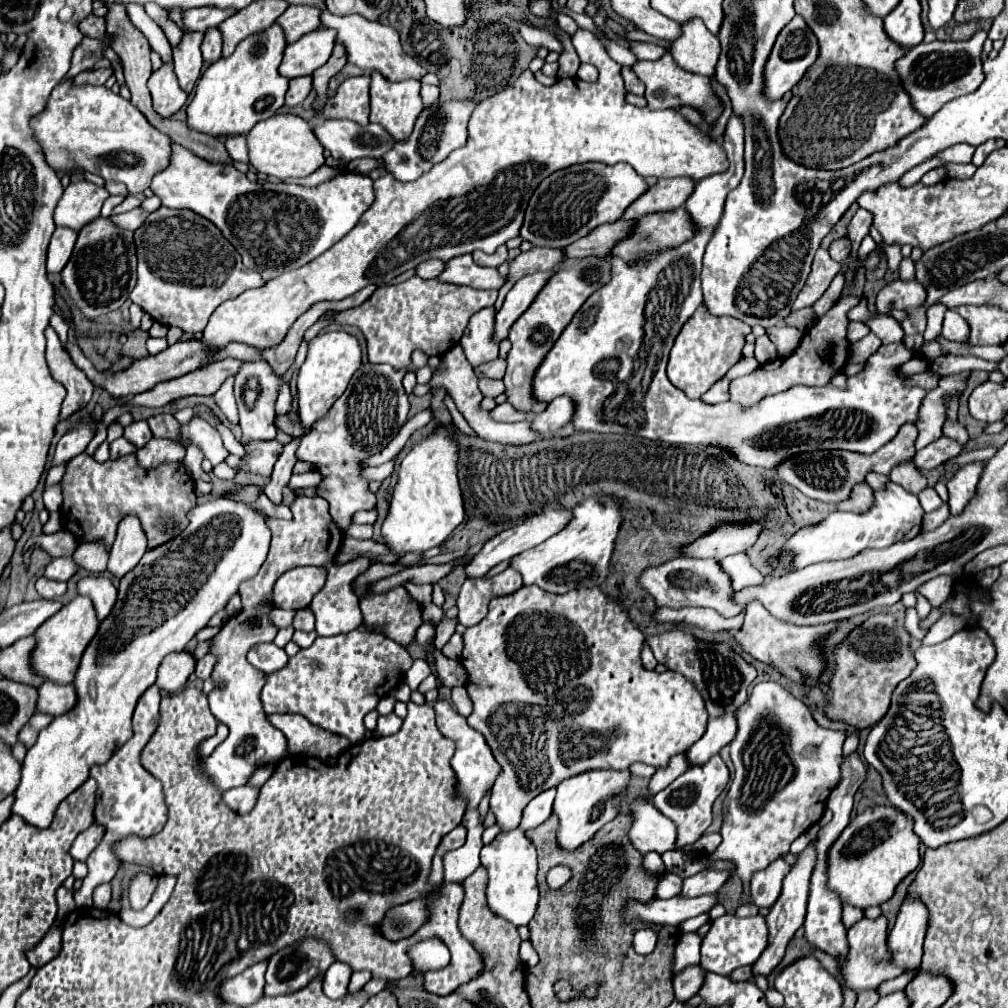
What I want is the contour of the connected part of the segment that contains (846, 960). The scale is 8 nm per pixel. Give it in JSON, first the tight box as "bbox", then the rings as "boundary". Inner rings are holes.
{"bbox":[836,916,904,994],"boundary":[[[878,916],[874,920],[870,918],[862,918],[858,924],[854,924],[848,930],[848,954],[836,958],[838,962],[838,970],[842,976],[842,988],[850,988],[856,994],[864,992],[864,990],[876,990],[882,982],[900,976],[904,970],[890,966],[888,962],[888,950],[886,950],[886,918]]]}

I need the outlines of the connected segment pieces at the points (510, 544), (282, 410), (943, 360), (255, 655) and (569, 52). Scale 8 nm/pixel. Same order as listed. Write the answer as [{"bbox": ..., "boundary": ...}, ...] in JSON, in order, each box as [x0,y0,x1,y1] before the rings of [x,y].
[{"bbox":[462,510,570,578],"boundary":[[[560,510],[560,512],[542,512],[542,514],[536,514],[528,520],[524,520],[522,524],[518,526],[512,526],[500,534],[496,534],[494,538],[490,538],[482,550],[478,554],[474,554],[464,566],[462,566],[462,572],[466,578],[482,578],[492,566],[504,562],[504,560],[510,560],[514,558],[516,554],[520,554],[522,550],[528,550],[530,546],[536,546],[540,542],[544,542],[546,538],[550,538],[552,534],[556,534],[558,530],[562,530],[566,526],[566,522],[570,520],[570,512],[568,510]]]},{"bbox":[276,384,292,414],"boundary":[[[282,384],[282,386],[280,386],[280,396],[278,396],[278,400],[276,400],[276,412],[278,412],[278,414],[288,414],[288,410],[290,410],[290,400],[292,400],[290,388],[288,388],[286,384]]]},{"bbox":[932,356,996,376],"boundary":[[[940,356],[934,360],[932,364],[932,370],[940,376],[946,376],[946,374],[960,374],[960,372],[966,372],[966,370],[994,370],[996,366],[992,362],[986,362],[986,360],[980,360],[980,358],[974,358],[974,356]]]},{"bbox":[248,644,288,674],"boundary":[[[258,644],[248,652],[248,660],[258,670],[272,674],[288,664],[288,654],[284,648],[278,648],[276,644]]]},{"bbox":[558,32,580,78],"boundary":[[[560,32],[558,34],[558,40],[564,46],[564,52],[560,54],[560,60],[558,60],[558,64],[560,64],[558,78],[566,78],[566,76],[574,78],[576,76],[576,70],[580,66],[580,58],[578,58],[578,54],[576,54],[576,50],[574,50],[574,46],[572,46],[572,42],[570,42],[570,38],[568,38],[566,32]]]}]

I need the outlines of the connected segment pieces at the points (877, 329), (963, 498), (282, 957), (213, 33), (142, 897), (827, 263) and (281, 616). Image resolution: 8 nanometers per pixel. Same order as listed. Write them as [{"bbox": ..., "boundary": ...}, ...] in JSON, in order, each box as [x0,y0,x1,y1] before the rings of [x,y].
[{"bbox":[865,315,904,344],"boundary":[[[878,315],[865,321],[871,332],[876,334],[882,341],[882,344],[901,342],[904,337],[904,331],[899,321],[889,315]]]},{"bbox":[948,462,984,516],"boundary":[[[984,462],[966,464],[962,470],[958,470],[948,480],[948,508],[950,514],[956,516],[964,510],[964,506],[970,502],[970,498],[976,494],[976,484],[980,480],[980,474],[984,470]]]},{"bbox":[264,940,334,996],"boundary":[[[304,940],[304,942],[300,942],[300,944],[288,946],[288,948],[276,952],[276,954],[268,960],[264,994],[266,994],[266,996],[294,994],[296,990],[306,988],[314,978],[324,976],[324,972],[328,970],[328,966],[330,966],[332,962],[334,962],[334,956],[332,956],[330,948],[328,948],[324,942],[318,942],[318,940]]]},{"bbox":[202,28,222,64],"boundary":[[[218,28],[206,30],[204,32],[204,42],[202,42],[202,58],[204,62],[212,64],[222,58],[222,36]]]},{"bbox":[128,872,156,910],"boundary":[[[138,872],[132,880],[130,880],[130,888],[128,888],[128,900],[130,900],[130,906],[134,910],[142,910],[148,902],[150,902],[150,896],[156,888],[156,876],[150,876],[146,872]]]},{"bbox":[792,248,840,310],"boundary":[[[820,248],[816,252],[816,258],[814,258],[814,264],[812,264],[812,272],[806,280],[806,286],[800,290],[792,310],[798,310],[798,308],[804,308],[804,306],[812,306],[824,292],[826,288],[830,286],[832,278],[840,272],[840,264],[834,262],[828,254],[828,250]]]},{"bbox":[270,608,296,628],"boundary":[[[274,608],[274,612],[270,614],[272,622],[274,622],[278,628],[288,628],[288,626],[292,626],[294,616],[296,616],[294,610],[280,610],[280,608]]]}]

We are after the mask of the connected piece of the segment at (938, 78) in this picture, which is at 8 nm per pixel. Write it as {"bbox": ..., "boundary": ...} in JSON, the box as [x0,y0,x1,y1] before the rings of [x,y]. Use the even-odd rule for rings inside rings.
{"bbox":[894,32,986,118],"boundary":[[[976,32],[966,42],[940,42],[940,40],[934,40],[930,44],[922,42],[896,60],[894,68],[900,78],[900,84],[908,90],[910,102],[918,114],[922,114],[924,118],[932,118],[932,114],[936,114],[936,110],[940,110],[948,100],[968,94],[982,84],[984,74],[980,52],[984,40],[986,32]]]}

